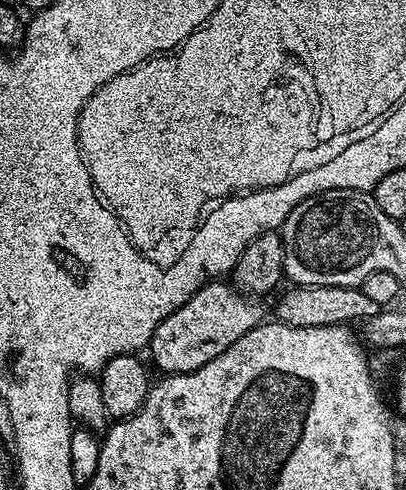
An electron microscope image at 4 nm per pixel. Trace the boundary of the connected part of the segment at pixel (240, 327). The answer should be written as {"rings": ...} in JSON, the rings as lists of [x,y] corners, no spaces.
{"rings":[[[221,279],[211,280],[196,290],[196,294],[192,294],[188,302],[180,306],[180,310],[164,318],[164,322],[160,322],[152,334],[148,353],[159,368],[159,373],[191,372],[204,366],[204,362],[212,362],[216,354],[224,354],[224,350],[228,350],[236,338],[244,338],[248,330],[263,323],[262,308],[258,304],[261,303],[247,298]]]}

